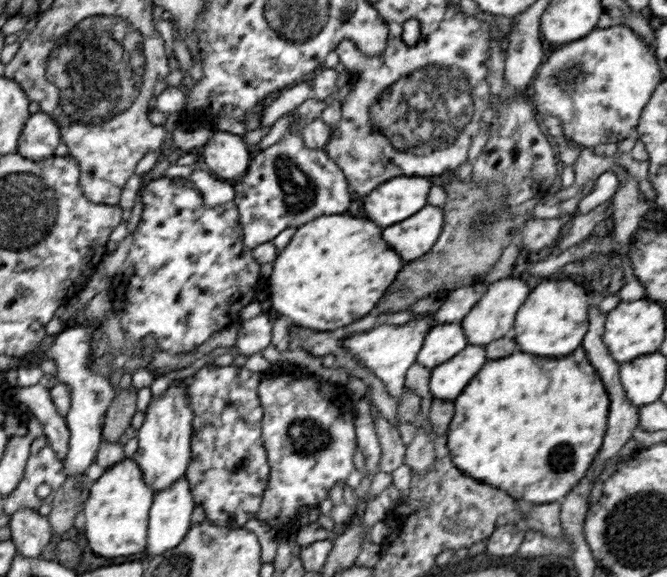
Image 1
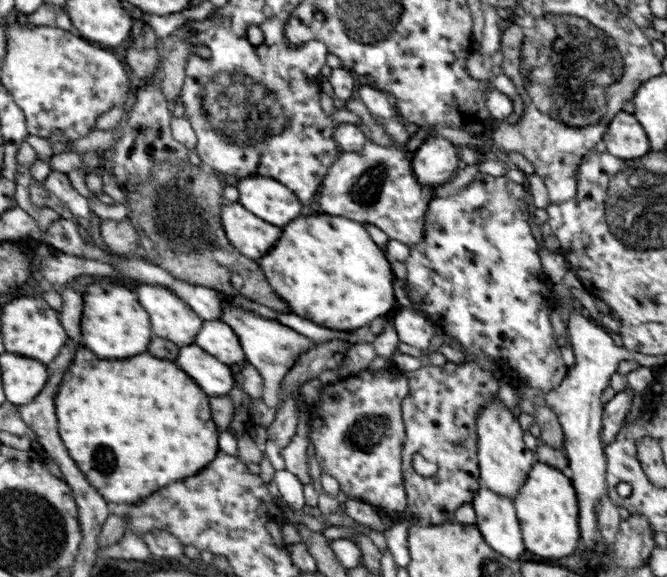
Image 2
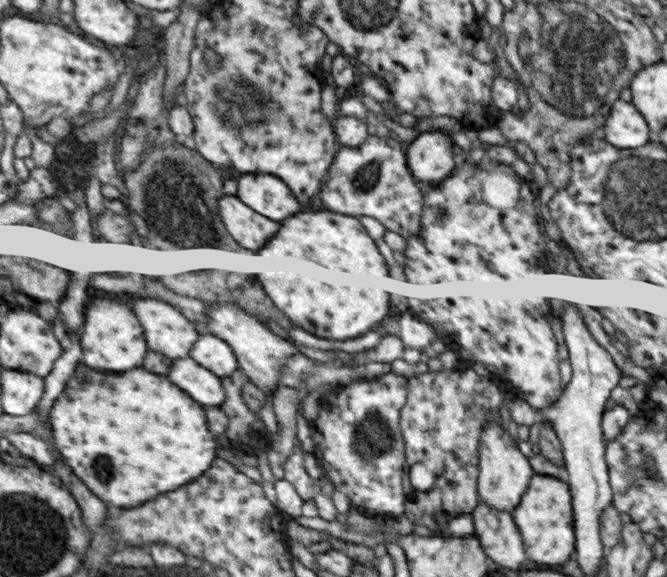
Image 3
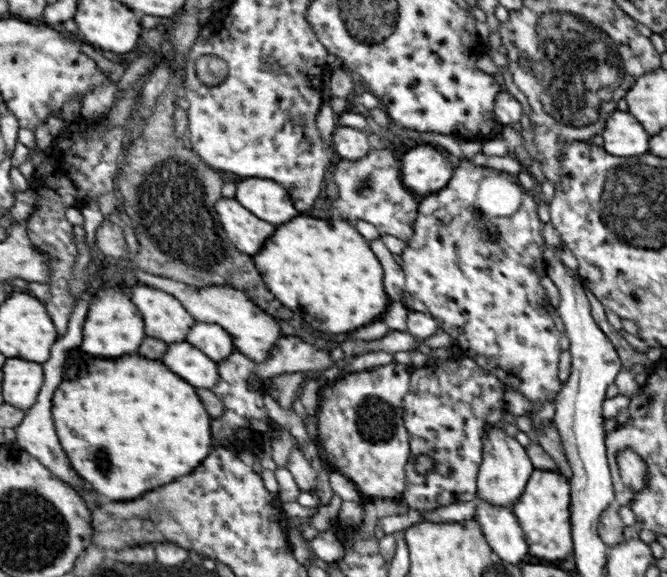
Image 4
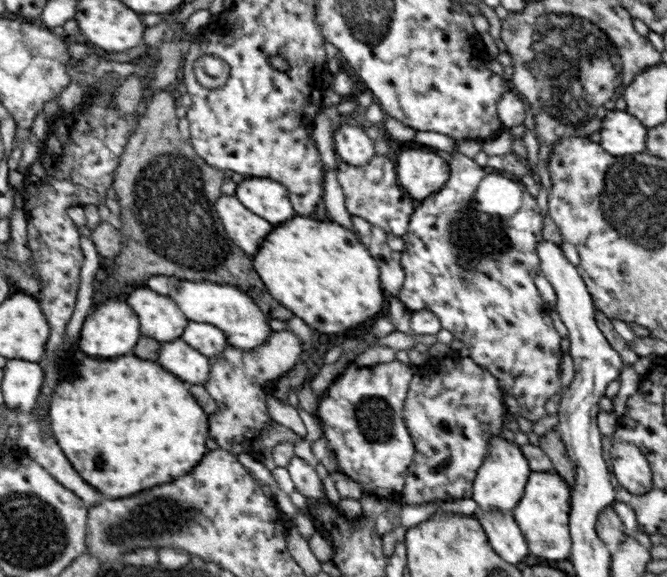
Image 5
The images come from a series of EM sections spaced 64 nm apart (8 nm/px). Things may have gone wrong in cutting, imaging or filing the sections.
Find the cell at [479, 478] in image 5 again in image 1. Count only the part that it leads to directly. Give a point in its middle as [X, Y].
[163, 442]

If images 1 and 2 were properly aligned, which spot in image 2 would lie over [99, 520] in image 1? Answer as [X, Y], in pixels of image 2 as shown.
[567, 520]

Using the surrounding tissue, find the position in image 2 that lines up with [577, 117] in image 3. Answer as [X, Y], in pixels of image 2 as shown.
[576, 127]

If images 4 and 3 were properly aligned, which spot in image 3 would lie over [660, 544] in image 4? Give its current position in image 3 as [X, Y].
[660, 547]

